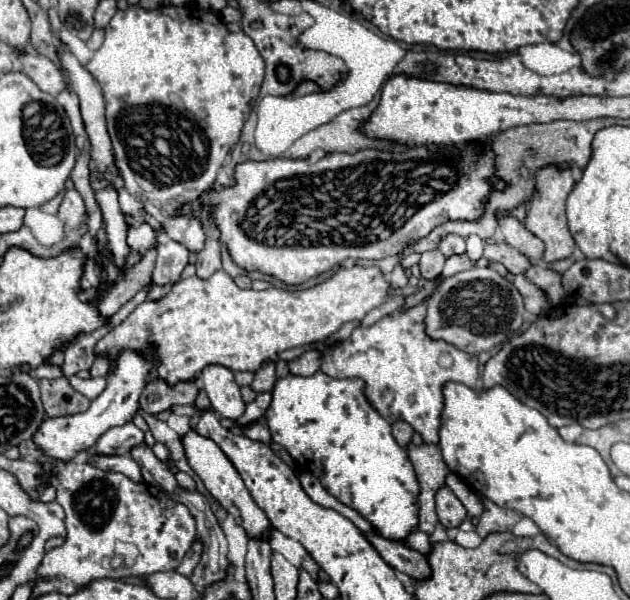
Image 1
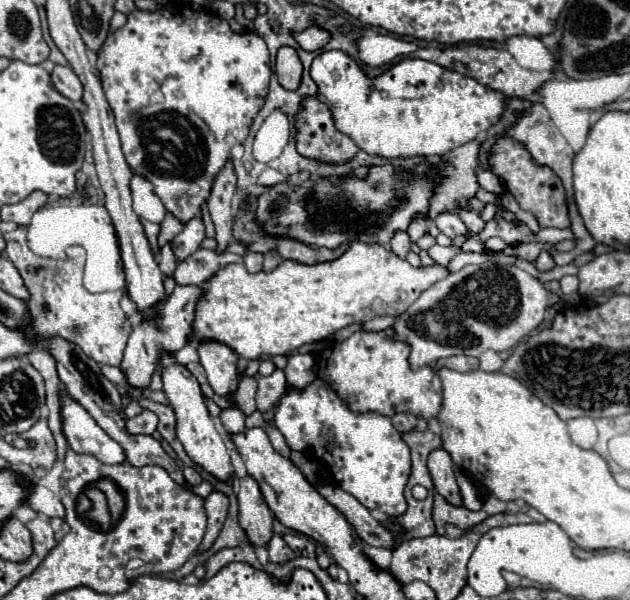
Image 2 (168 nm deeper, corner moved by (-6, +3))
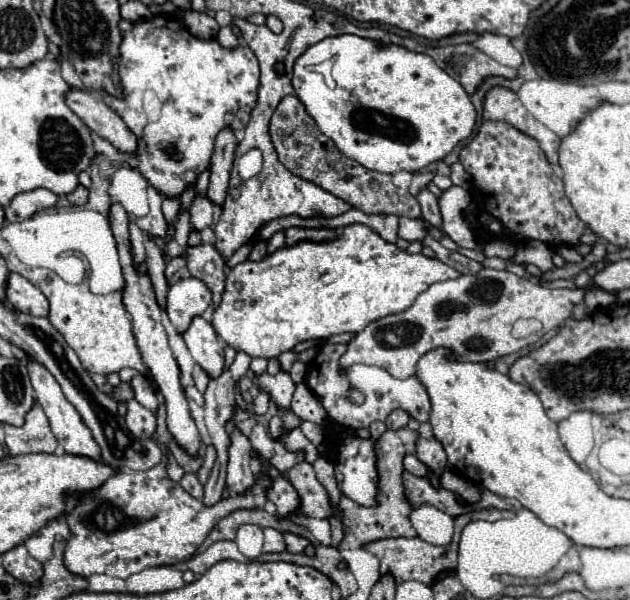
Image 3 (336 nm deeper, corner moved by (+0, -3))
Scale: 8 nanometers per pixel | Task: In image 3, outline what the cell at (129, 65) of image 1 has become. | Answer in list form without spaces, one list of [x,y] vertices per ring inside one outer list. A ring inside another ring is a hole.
[[[154,16],[136,22],[132,30],[122,34],[120,42],[120,82],[122,98],[114,98],[102,90],[102,100],[126,122],[138,136],[138,150],[132,154],[138,160],[138,172],[148,180],[158,194],[166,198],[180,196],[198,174],[210,166],[210,156],[220,130],[244,130],[250,120],[250,110],[258,100],[258,60],[248,46],[226,50],[218,40],[204,40],[190,34],[182,20],[174,16]]]

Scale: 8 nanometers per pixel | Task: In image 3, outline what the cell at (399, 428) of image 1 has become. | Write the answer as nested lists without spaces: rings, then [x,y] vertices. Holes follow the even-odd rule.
[[[394,410],[394,412],[386,418],[386,428],[388,428],[388,430],[400,430],[400,428],[404,428],[404,426],[408,424],[408,420],[410,420],[410,416],[408,416],[404,410]]]

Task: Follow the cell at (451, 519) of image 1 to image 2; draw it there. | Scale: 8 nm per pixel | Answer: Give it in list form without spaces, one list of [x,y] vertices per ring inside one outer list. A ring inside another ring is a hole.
[[[436,448],[436,450],[430,452],[428,470],[432,474],[436,492],[442,494],[450,504],[462,506],[460,490],[458,490],[456,478],[454,478],[454,470],[452,470],[452,458],[444,448]]]

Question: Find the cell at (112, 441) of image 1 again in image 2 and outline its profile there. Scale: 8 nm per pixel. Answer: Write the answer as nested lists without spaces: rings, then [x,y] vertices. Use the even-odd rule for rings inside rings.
[[[144,408],[138,416],[130,418],[126,426],[128,426],[128,432],[132,432],[132,434],[152,434],[158,426],[158,416]]]

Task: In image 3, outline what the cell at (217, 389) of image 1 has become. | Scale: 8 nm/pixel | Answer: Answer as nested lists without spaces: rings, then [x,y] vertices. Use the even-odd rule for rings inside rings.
[[[200,316],[194,318],[182,338],[208,378],[218,378],[218,374],[224,372],[224,342],[216,336],[208,320]]]

